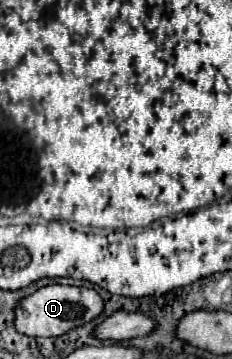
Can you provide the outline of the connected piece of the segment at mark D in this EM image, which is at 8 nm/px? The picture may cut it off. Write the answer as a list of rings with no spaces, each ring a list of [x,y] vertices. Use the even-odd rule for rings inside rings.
[[[50,284],[34,292],[32,296],[20,300],[16,306],[16,330],[26,336],[62,336],[78,326],[84,326],[100,316],[104,310],[104,300],[94,288],[86,286],[62,286],[62,284]]]

